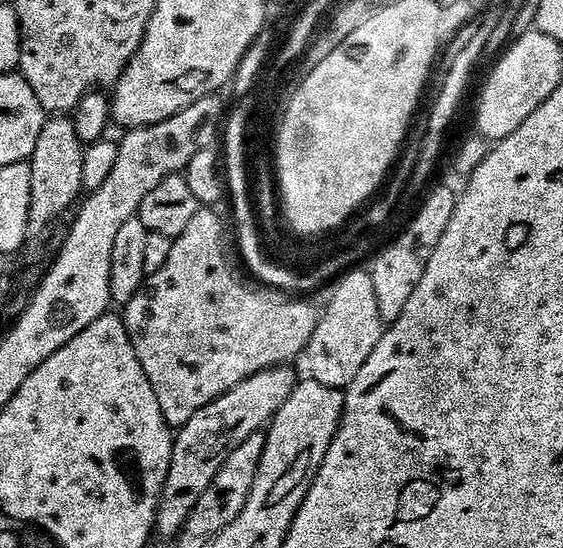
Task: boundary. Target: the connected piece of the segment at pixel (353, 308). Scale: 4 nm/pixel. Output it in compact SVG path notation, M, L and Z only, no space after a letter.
M349 267L332 282L333 290L320 310L315 331L305 344L303 361L309 364L308 376L325 387L344 390L355 379L359 367L367 363L367 355L379 343L383 322L379 315L379 303L375 303L375 287L371 283L368 268Z

